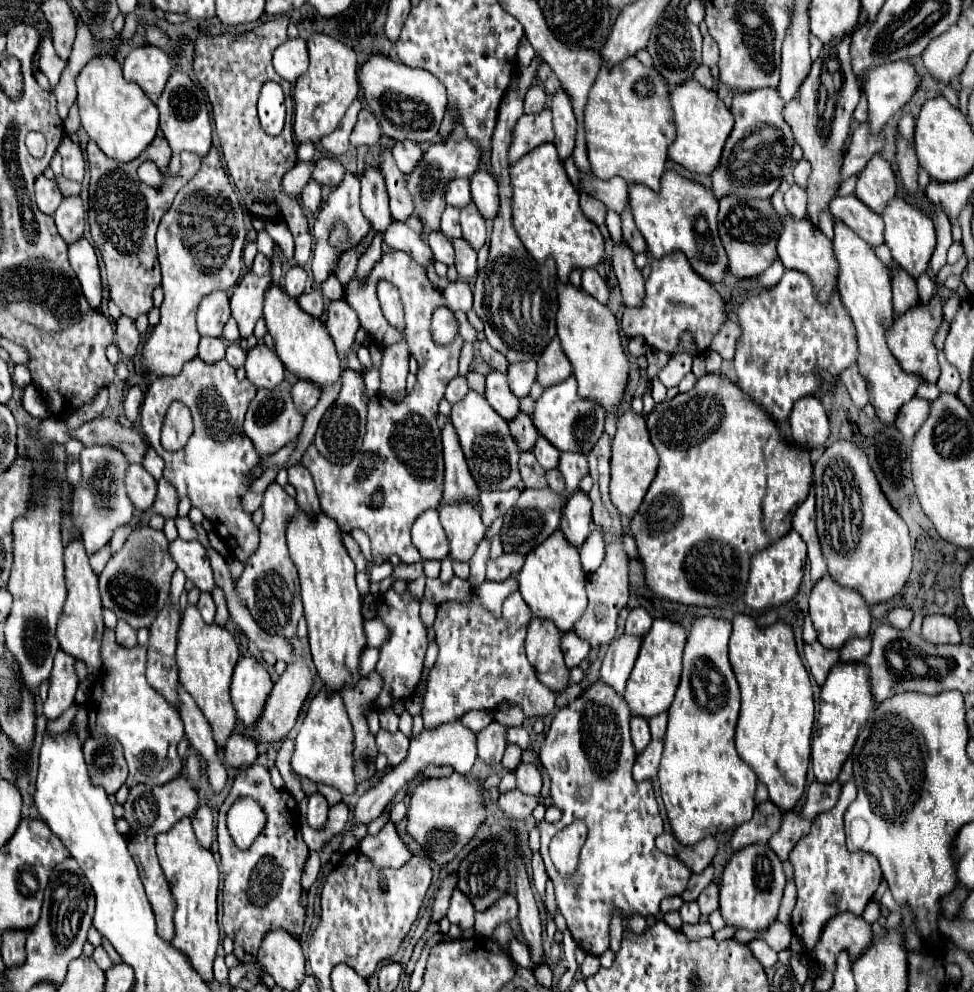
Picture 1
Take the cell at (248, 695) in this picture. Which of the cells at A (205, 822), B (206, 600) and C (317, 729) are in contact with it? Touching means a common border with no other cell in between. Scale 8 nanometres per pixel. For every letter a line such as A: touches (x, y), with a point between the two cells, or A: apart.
A: apart
B: apart
C: apart

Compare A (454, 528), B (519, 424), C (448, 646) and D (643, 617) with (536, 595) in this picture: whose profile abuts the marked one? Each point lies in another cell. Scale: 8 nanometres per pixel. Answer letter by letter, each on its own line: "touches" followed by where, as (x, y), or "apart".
A: apart
B: apart
C: touches (525, 602)
D: apart

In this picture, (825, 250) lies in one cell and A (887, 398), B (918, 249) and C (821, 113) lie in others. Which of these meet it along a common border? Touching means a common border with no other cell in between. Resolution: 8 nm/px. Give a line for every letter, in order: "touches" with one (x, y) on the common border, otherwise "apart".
A: touches (836, 263)
B: apart
C: touches (810, 221)

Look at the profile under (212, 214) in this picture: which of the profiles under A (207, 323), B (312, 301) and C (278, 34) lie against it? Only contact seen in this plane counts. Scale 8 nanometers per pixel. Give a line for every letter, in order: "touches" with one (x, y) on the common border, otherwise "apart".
A: touches (198, 305)
B: apart
C: touches (234, 186)

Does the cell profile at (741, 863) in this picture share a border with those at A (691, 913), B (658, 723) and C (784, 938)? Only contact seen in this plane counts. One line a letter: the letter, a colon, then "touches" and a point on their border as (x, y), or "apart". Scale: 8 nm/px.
A: apart
B: apart
C: touches (768, 927)

